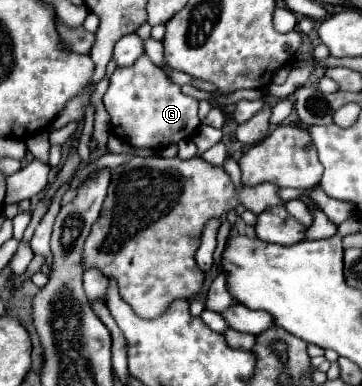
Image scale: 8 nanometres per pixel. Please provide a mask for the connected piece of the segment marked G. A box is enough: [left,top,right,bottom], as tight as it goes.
[103,56,201,150]

